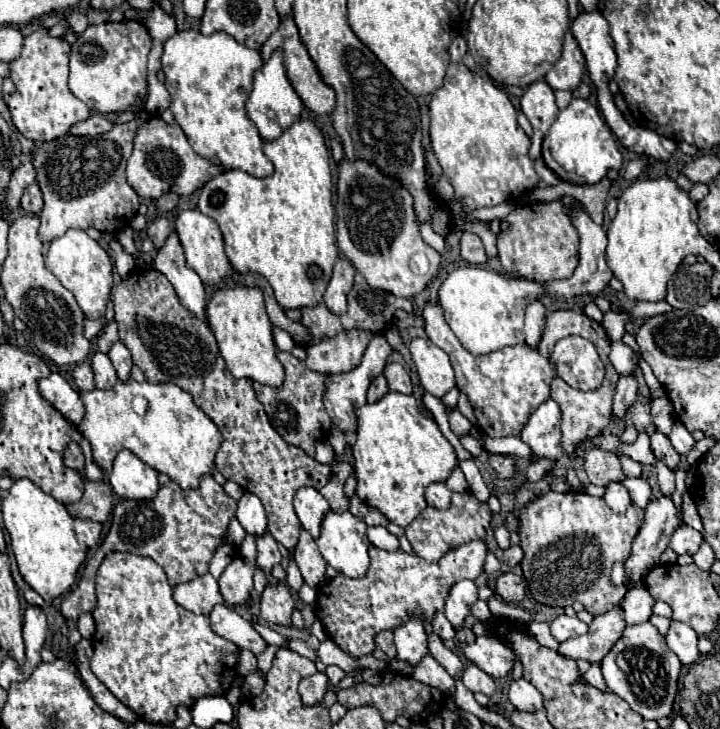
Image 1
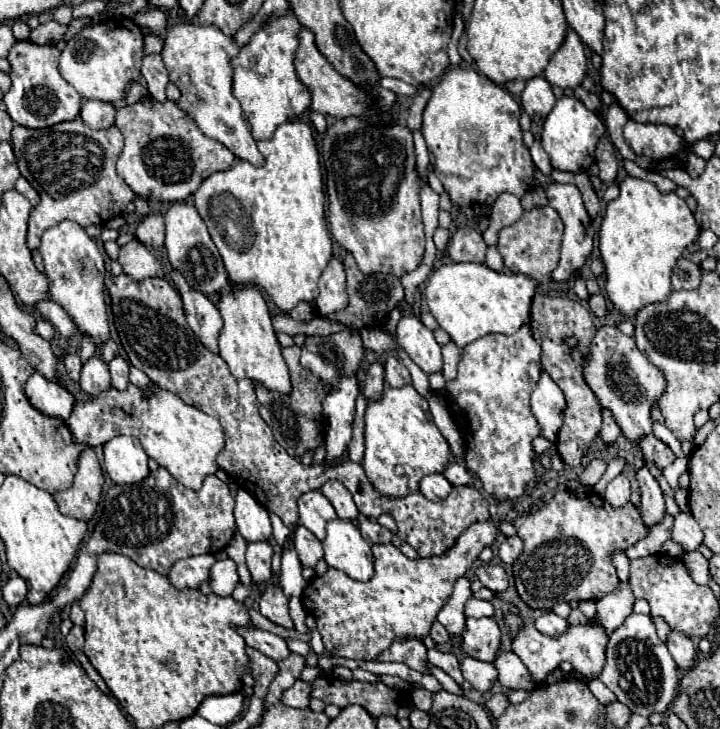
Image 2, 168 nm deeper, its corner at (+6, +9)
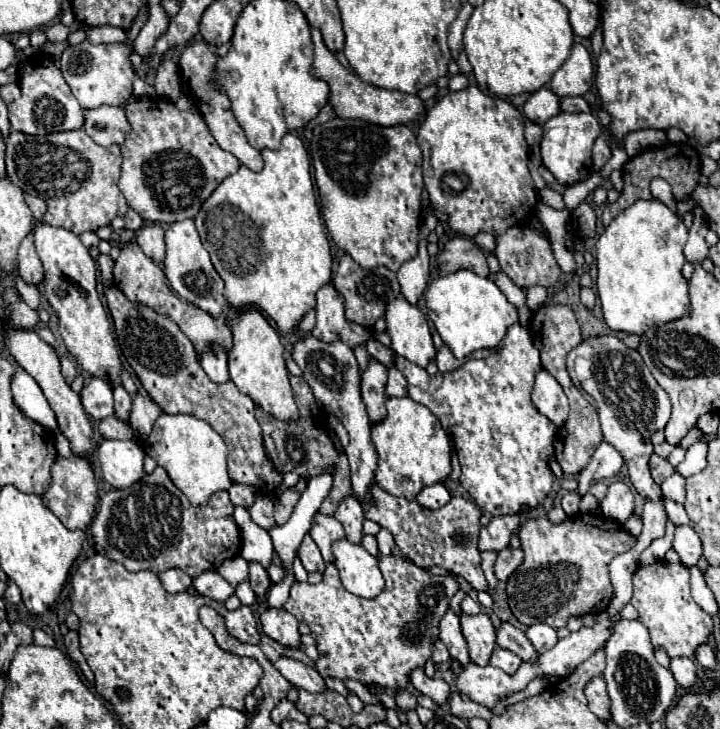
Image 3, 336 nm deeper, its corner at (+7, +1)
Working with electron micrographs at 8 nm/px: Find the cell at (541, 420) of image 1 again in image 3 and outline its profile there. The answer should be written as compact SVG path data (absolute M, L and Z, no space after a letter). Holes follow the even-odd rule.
M545 369L535 375L533 385L533 405L549 417L557 427L561 427L569 413L569 401L559 385L559 381Z

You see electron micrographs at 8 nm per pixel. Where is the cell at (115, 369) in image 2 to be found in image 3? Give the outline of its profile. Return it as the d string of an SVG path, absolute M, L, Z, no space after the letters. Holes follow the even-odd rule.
M113 387L113 399L115 399L115 417L127 423L131 413L131 395L125 391L125 387Z

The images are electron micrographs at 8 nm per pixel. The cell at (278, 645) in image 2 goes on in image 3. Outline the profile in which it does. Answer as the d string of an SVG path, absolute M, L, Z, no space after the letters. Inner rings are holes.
M279 657L277 661L273 661L273 667L287 681L291 681L295 687L301 687L301 689L311 691L311 693L323 693L323 691L327 691L325 679L313 667L309 667L309 665L301 663L301 661Z

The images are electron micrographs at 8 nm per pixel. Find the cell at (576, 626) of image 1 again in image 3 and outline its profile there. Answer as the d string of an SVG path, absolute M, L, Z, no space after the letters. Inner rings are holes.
M535 623L531 625L527 631L525 631L527 639L533 643L533 647L537 649L537 653L543 653L543 651L549 651L555 643L557 643L557 633L555 629L547 627L545 623Z

